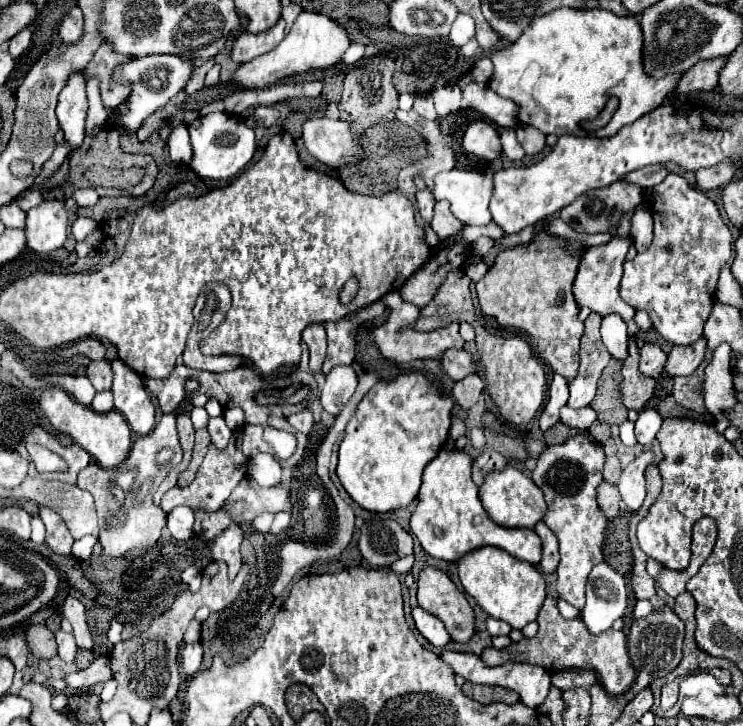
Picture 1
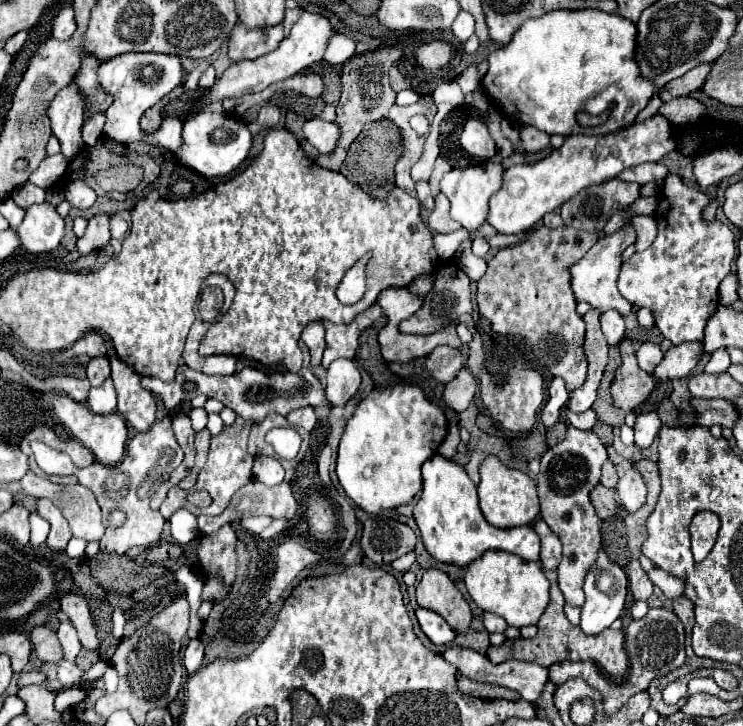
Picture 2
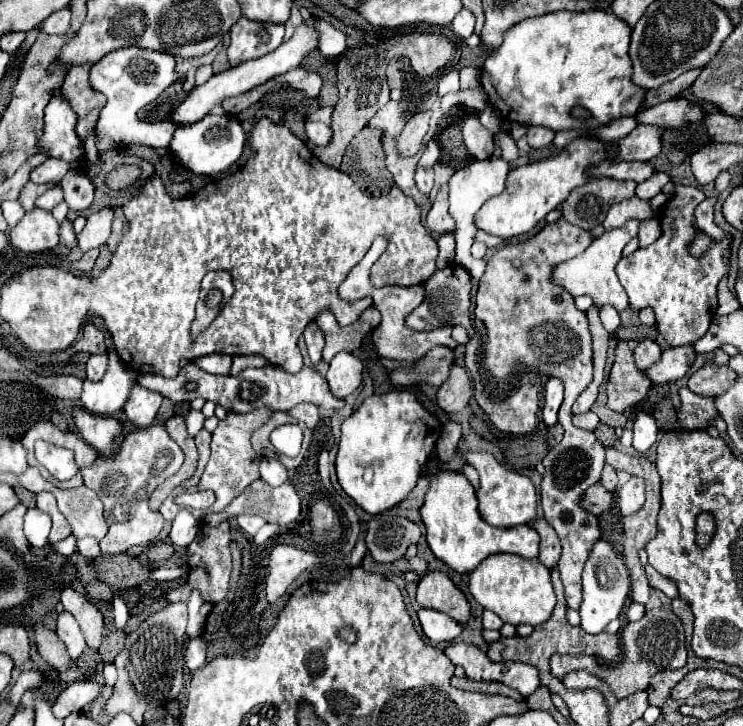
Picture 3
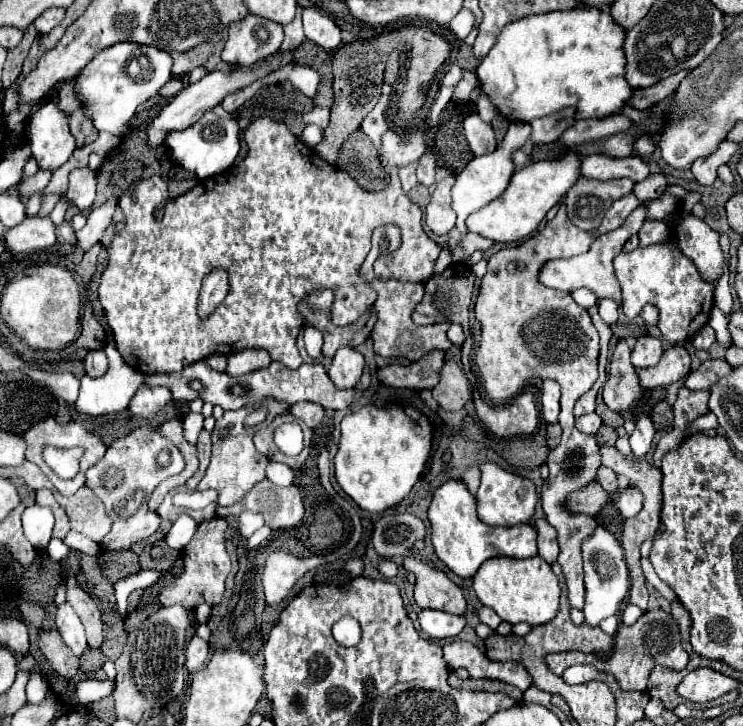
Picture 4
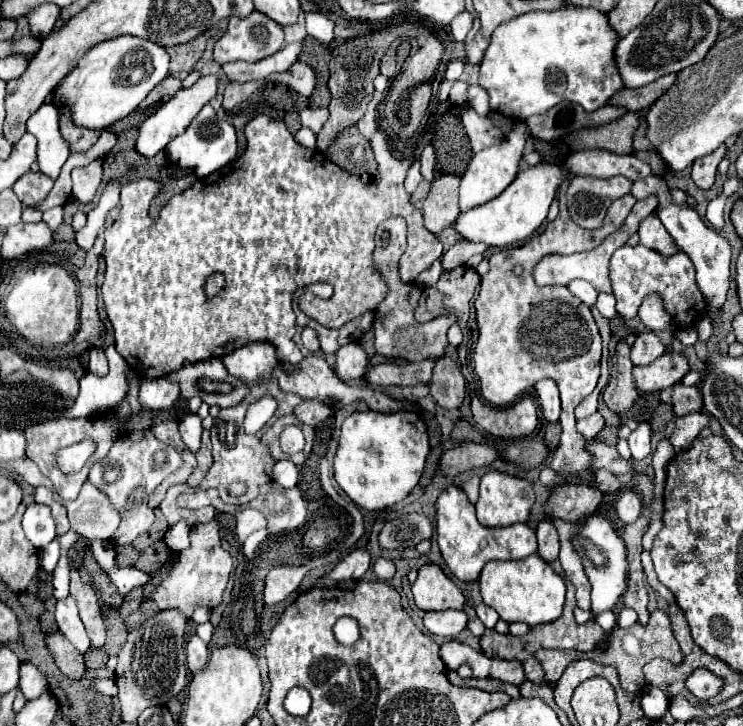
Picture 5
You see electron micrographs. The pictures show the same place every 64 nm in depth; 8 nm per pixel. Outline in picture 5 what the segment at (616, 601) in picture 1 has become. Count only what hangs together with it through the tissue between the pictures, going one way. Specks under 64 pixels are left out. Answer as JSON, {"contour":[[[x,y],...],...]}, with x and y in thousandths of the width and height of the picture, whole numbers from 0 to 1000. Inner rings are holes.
{"contour":[[[794,708],[783,719],[778,736],[770,738],[770,749],[775,749],[775,760],[786,777],[789,793],[797,804],[797,846],[808,846],[813,840],[824,840],[826,832],[843,813],[843,791],[845,791],[845,771],[843,771],[843,752],[818,713],[808,708]]]}

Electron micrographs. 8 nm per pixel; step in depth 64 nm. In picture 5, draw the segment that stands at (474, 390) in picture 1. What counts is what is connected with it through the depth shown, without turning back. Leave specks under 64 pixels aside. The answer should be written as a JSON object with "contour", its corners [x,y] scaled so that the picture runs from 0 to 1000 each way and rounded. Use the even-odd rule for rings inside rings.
{"contour":[[[603,490],[587,496],[576,534],[587,556],[600,565],[619,562],[627,545],[627,523],[619,512],[619,504]]]}

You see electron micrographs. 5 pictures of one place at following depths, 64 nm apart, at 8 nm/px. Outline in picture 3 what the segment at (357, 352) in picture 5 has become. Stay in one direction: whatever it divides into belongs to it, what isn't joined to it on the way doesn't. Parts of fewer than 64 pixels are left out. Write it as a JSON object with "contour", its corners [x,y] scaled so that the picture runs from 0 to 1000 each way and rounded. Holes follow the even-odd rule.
{"contour":[[[455,485],[441,507],[439,523],[450,540],[450,545],[468,548],[487,526],[487,496],[474,485]]]}

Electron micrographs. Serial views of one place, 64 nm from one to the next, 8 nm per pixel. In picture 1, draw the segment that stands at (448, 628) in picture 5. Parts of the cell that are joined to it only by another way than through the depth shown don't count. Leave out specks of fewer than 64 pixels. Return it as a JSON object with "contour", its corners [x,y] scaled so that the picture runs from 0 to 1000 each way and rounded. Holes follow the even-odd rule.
{"contour":[[[560,835],[555,840],[555,848],[560,854],[560,865],[565,868],[565,873],[584,890],[600,890],[606,884],[606,873],[600,871],[598,860],[592,851],[571,843],[565,835]]]}

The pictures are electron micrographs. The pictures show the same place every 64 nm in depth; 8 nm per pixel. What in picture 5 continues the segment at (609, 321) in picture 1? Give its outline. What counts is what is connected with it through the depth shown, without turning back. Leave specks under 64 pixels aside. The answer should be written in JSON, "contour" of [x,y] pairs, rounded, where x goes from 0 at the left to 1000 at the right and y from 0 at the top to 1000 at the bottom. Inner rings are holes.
{"contour":[[[808,402],[808,405],[805,405],[802,424],[808,427],[808,433],[810,433],[813,438],[821,441],[821,438],[829,435],[829,424],[826,424],[826,419],[829,419],[829,413],[826,413],[824,405],[816,405],[816,402]]]}

